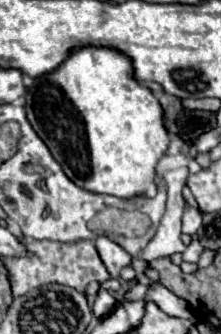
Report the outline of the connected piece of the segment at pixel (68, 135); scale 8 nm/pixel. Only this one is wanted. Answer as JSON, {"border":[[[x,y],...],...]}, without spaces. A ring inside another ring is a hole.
{"border":[[[78,46],[70,50],[68,58],[54,72],[34,78],[26,94],[26,114],[36,134],[46,142],[64,174],[74,184],[90,192],[120,198],[132,198],[136,194],[154,196],[154,168],[166,154],[170,136],[162,126],[160,102],[146,84],[134,78],[132,60],[124,52],[104,46]]]}

